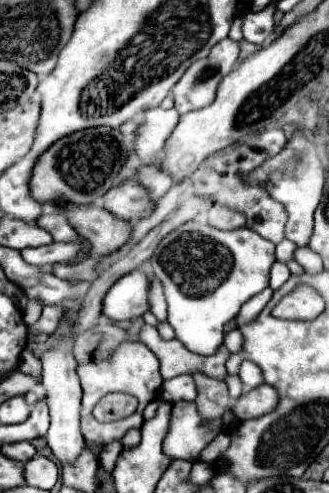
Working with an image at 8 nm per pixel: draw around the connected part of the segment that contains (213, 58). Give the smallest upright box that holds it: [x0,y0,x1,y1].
[173,37,239,115]

